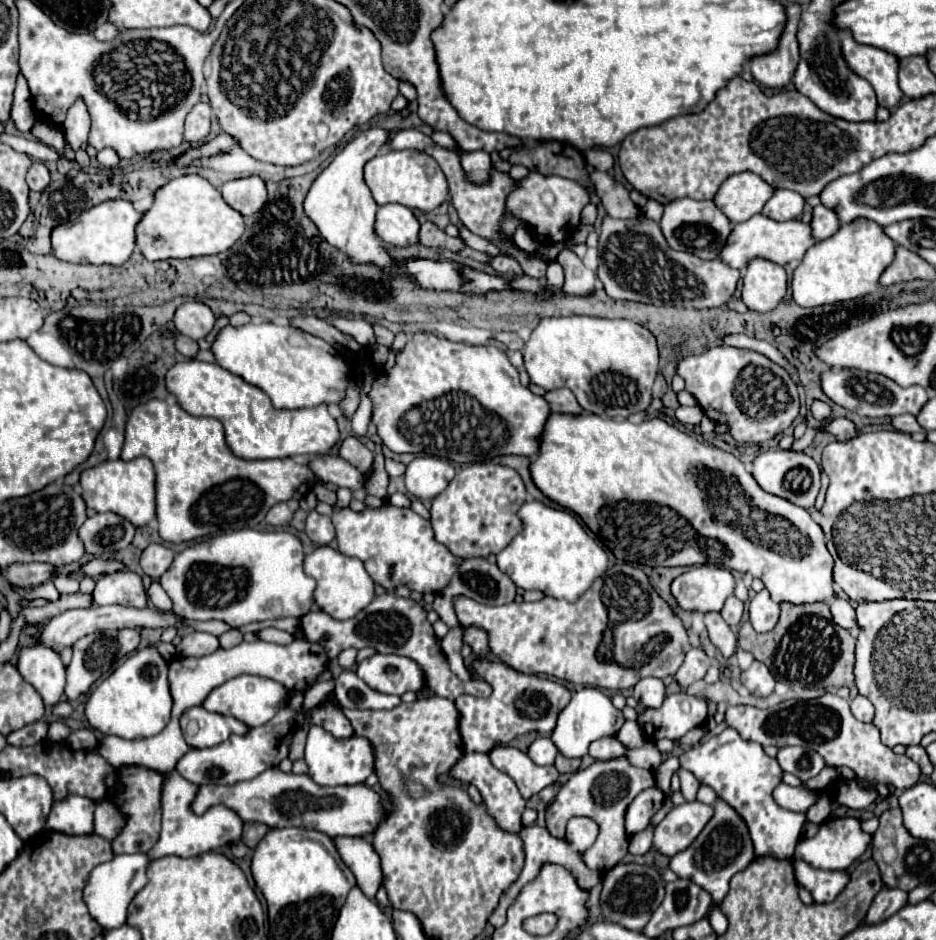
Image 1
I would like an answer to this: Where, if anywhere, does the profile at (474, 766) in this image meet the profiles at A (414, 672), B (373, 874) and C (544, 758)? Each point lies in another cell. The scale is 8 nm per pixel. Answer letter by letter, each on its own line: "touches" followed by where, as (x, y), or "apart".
A: apart
B: apart
C: apart

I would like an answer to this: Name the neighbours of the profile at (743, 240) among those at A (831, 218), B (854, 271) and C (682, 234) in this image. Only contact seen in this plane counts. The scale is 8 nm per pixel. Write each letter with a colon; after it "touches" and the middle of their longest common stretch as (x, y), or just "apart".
A: touches (812, 233)
B: touches (806, 251)
C: touches (727, 240)

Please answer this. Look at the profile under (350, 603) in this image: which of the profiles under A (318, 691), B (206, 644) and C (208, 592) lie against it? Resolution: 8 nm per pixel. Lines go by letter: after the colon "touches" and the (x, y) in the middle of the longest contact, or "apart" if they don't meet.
A: apart
B: apart
C: touches (309, 576)

